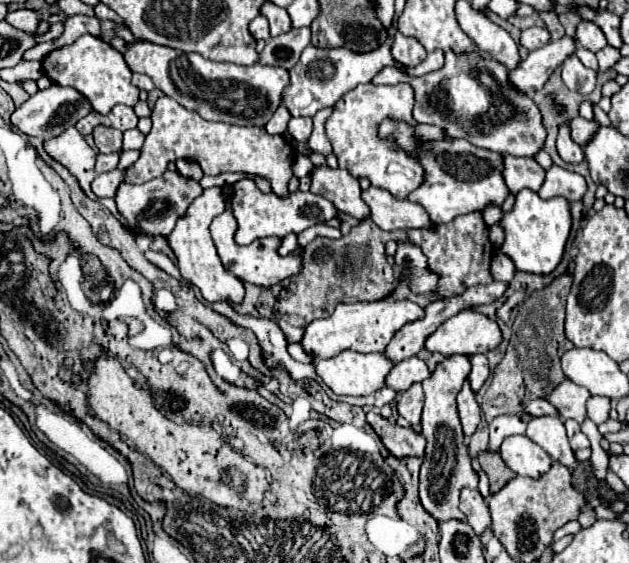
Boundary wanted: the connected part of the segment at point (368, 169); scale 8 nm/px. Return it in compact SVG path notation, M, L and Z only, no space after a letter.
M397 83L397 85L357 85L349 93L345 93L333 111L333 115L327 119L325 131L333 145L333 153L339 159L339 167L347 169L353 177L367 177L371 185L383 187L389 193L393 193L399 199L405 199L409 191L417 189L423 183L423 169L415 159L405 157L405 153L395 151L393 143L383 141L377 137L377 125L381 119L401 119L411 123L421 139L443 139L445 133L439 127L431 125L419 125L413 115L413 87L409 83Z

